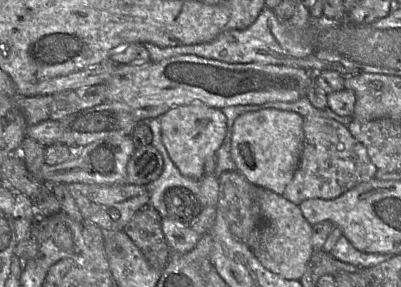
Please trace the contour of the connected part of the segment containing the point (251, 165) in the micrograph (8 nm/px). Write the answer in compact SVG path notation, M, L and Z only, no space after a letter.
M263 108L239 115L233 124L231 157L239 171L252 184L282 195L299 166L304 147L303 117L296 112Z

